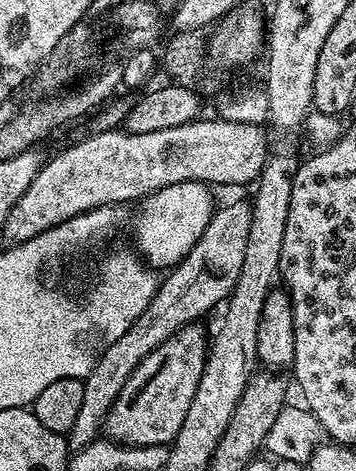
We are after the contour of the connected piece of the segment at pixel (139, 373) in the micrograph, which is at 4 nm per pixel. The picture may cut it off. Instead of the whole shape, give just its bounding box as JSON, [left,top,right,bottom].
[102,325,206,447]

